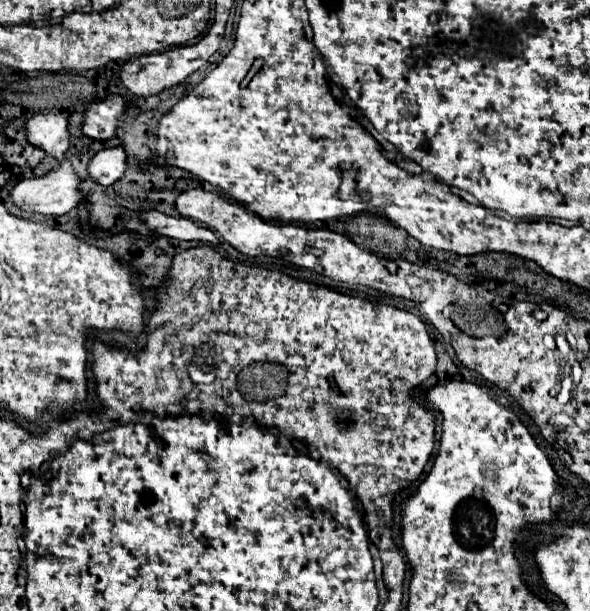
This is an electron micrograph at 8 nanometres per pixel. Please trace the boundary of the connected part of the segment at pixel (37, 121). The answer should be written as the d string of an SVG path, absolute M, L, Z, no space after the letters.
M33 114L25 122L27 140L57 160L63 160L63 154L71 146L71 134L69 134L69 122L63 114Z

